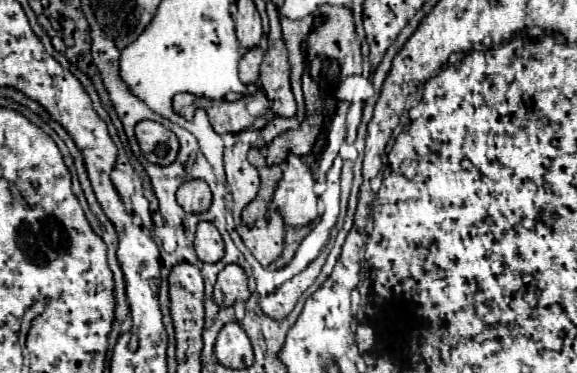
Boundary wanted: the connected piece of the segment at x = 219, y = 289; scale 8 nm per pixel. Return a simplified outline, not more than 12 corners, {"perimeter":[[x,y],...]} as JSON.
{"perimeter":[[228,264],[214,284],[220,308],[248,300],[248,276]]}

